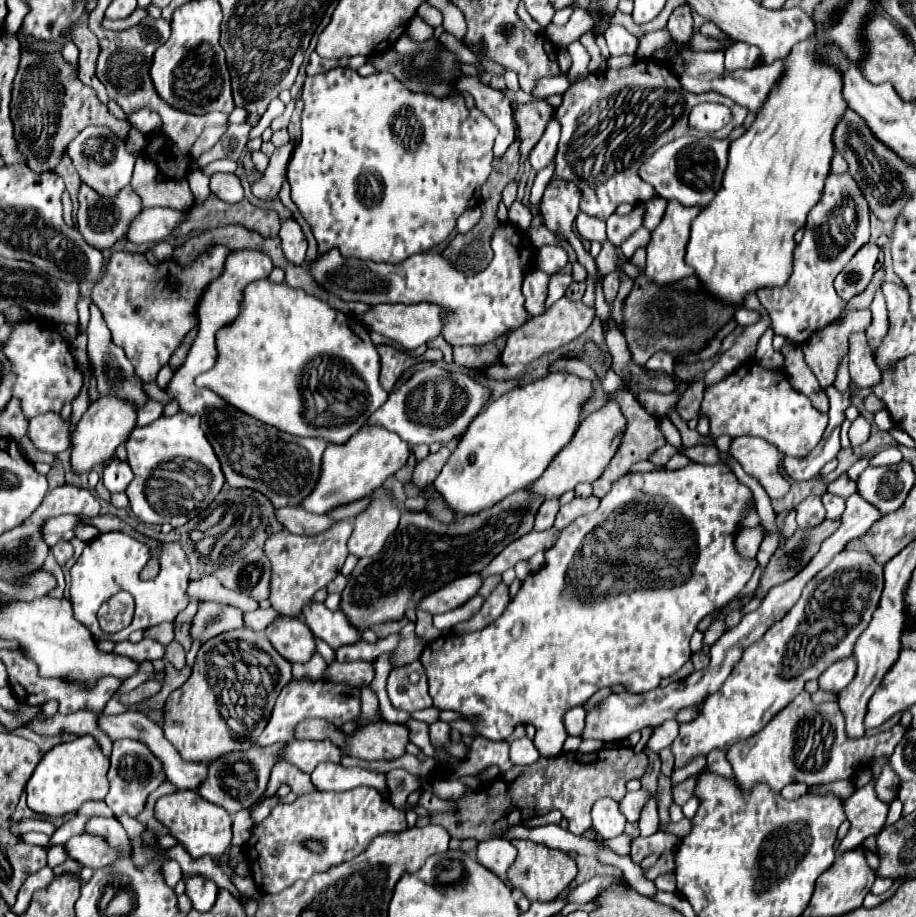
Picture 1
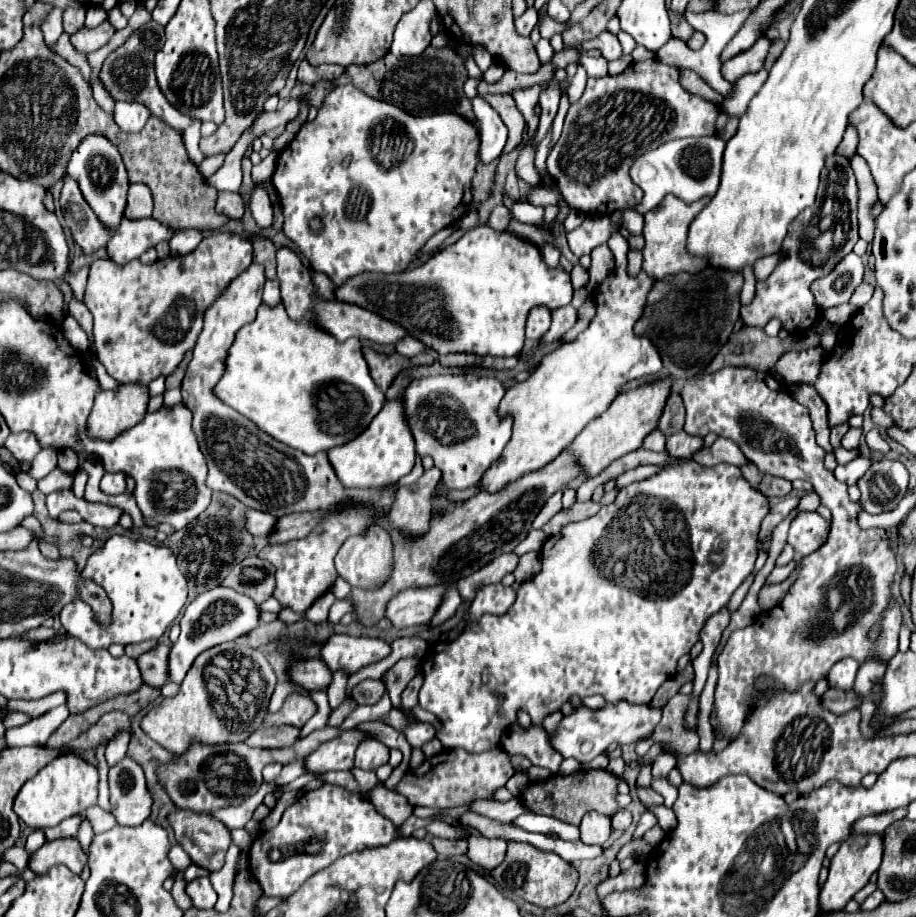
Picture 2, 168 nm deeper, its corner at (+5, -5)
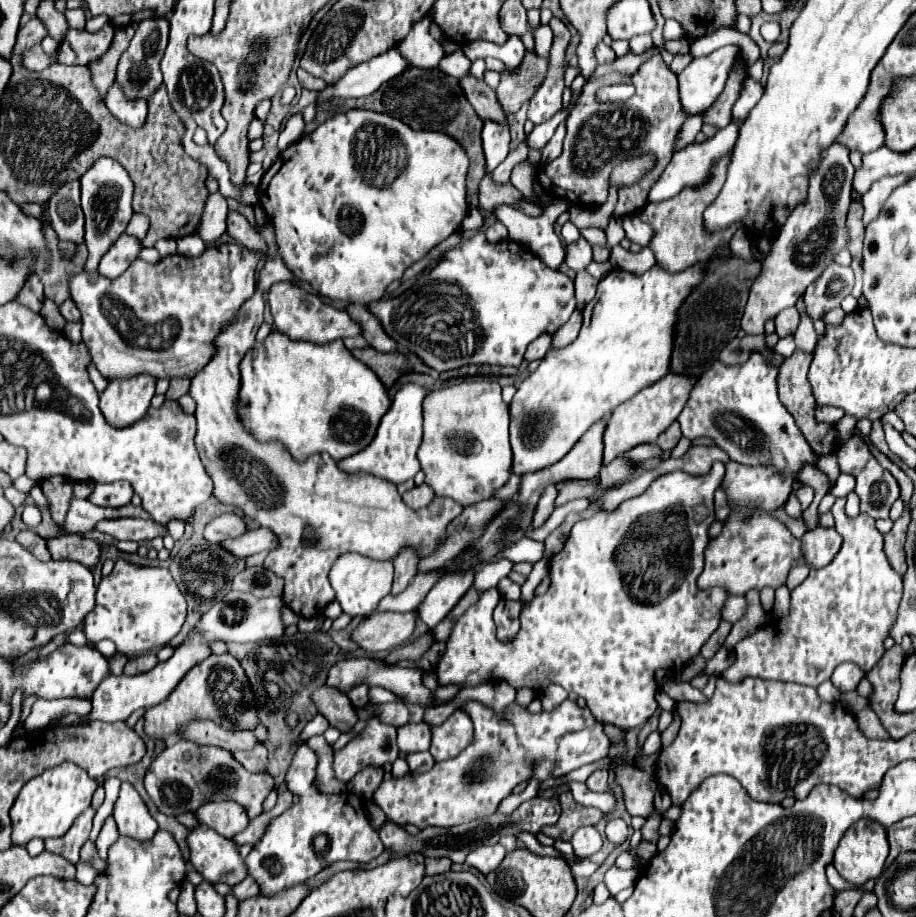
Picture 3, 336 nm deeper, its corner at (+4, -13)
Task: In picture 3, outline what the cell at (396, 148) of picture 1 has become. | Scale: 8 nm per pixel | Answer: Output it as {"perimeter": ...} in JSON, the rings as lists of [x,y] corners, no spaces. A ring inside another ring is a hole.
{"perimeter":[[[349,110],[345,114],[337,114],[337,116],[321,122],[311,134],[305,134],[303,138],[293,142],[287,150],[283,150],[279,154],[277,162],[273,162],[273,166],[265,172],[265,176],[257,188],[257,194],[259,194],[259,204],[273,220],[277,244],[279,244],[279,256],[283,258],[287,268],[297,278],[309,282],[319,294],[323,294],[327,298],[369,304],[371,300],[383,298],[387,286],[393,280],[399,280],[413,262],[421,260],[433,246],[437,246],[441,240],[445,240],[455,230],[459,230],[463,218],[469,212],[467,190],[465,190],[467,168],[469,168],[469,158],[465,156],[465,150],[457,144],[457,140],[453,140],[451,136],[445,136],[445,132],[413,130],[407,124],[403,124],[401,120],[391,118],[387,114],[379,114],[379,112],[371,112],[371,110]]]}

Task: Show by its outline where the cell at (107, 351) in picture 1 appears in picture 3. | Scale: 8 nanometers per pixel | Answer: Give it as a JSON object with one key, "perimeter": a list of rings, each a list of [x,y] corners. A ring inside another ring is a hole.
{"perimeter":[[[65,300],[63,304],[61,304],[61,314],[65,316],[65,320],[71,320],[71,322],[79,322],[81,318],[81,314],[79,314],[79,310],[77,310],[77,306],[73,304],[73,300]]]}

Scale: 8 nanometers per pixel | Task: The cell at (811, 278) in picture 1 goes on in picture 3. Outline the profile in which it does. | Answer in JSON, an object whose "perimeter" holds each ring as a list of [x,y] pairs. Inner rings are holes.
{"perimeter":[[[835,142],[823,152],[819,172],[811,176],[807,202],[797,206],[787,218],[779,236],[775,238],[769,254],[761,260],[761,274],[753,282],[745,314],[741,318],[741,328],[747,334],[763,334],[767,320],[773,320],[781,310],[791,308],[803,298],[805,288],[821,276],[821,272],[835,262],[835,256],[849,246],[847,214],[851,204],[855,168],[849,162],[849,150]],[[837,218],[837,224],[831,220]]]}

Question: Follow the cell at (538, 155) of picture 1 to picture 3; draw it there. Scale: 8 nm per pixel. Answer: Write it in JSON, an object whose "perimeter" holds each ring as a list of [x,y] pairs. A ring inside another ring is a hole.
{"perimeter":[[[551,18],[549,22],[555,40],[553,40],[553,48],[549,54],[549,72],[545,82],[541,84],[541,88],[535,92],[535,96],[529,102],[529,112],[527,118],[531,122],[545,122],[549,118],[553,118],[559,110],[561,110],[561,94],[563,94],[563,66],[565,66],[565,48],[569,44],[571,32],[565,26],[565,22],[561,22],[559,18]]]}

